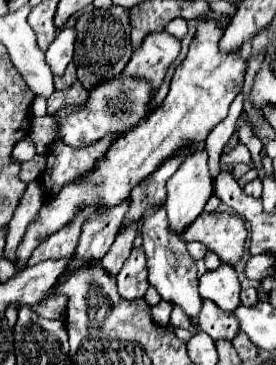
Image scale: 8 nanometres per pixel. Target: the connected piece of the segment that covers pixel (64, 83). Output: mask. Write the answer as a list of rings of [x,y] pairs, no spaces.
[[[69,63],[69,69],[65,71],[63,77],[55,77],[55,89],[57,91],[63,91],[63,89],[69,89],[73,83],[77,81],[77,73],[75,73],[75,65]]]

